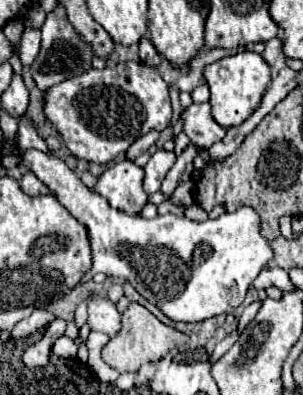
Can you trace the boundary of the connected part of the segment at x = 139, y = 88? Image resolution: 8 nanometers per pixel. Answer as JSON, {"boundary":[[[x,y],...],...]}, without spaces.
{"boundary":[[[123,62],[115,68],[91,68],[47,90],[45,114],[63,136],[73,156],[107,164],[149,130],[165,130],[171,120],[171,102],[165,80],[159,72],[143,62]]]}

